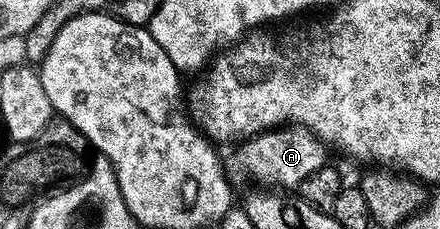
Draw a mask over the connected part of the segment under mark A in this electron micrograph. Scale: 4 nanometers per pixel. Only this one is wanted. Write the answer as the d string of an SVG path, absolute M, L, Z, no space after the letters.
M286 125L263 135L255 135L244 145L240 155L241 169L260 183L273 183L276 189L299 188L300 183L310 177L310 173L322 169L329 162L330 151L325 143L313 131L299 125Z

